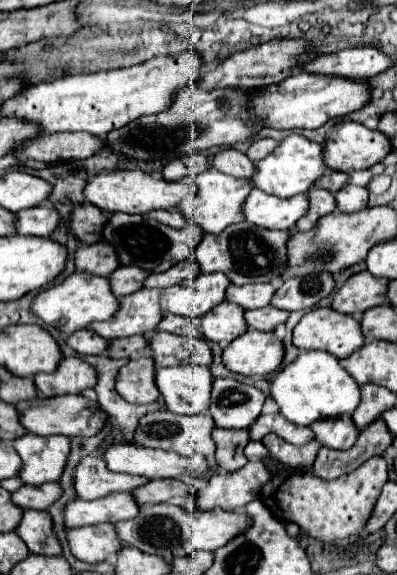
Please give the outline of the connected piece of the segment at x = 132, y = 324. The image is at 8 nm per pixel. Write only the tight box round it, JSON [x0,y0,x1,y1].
[90,289,164,341]

